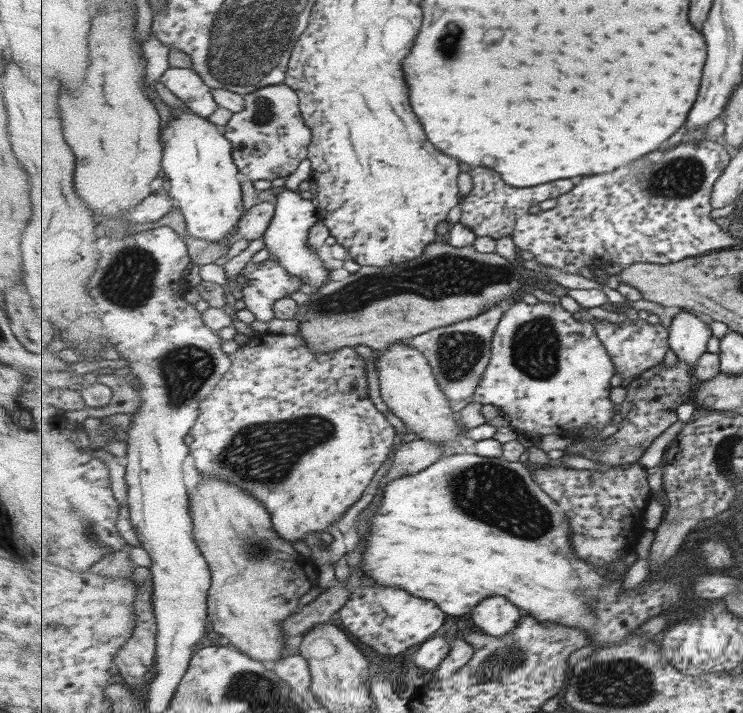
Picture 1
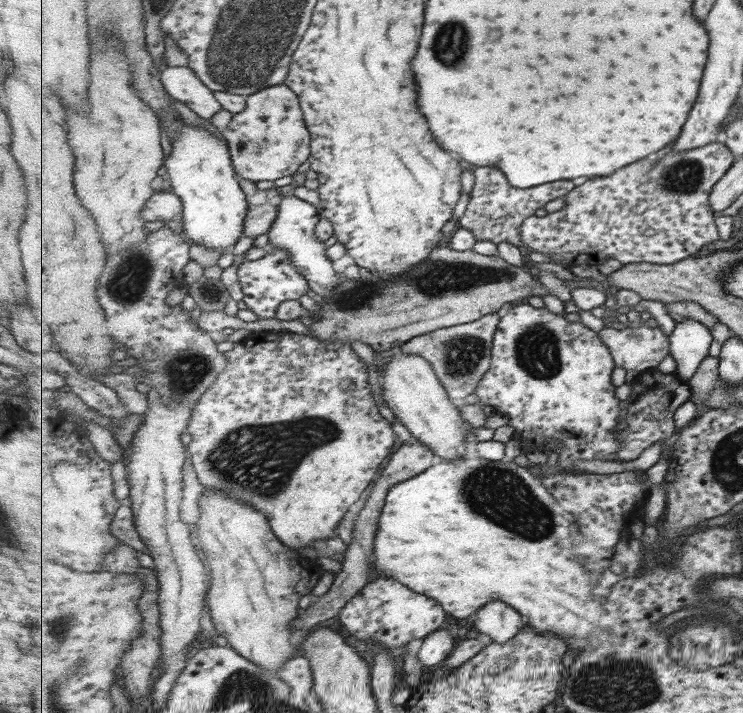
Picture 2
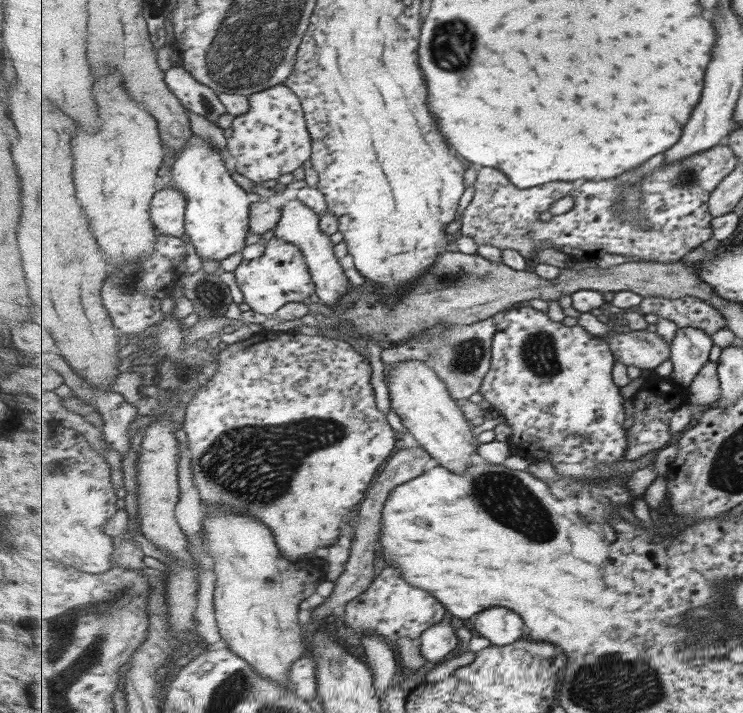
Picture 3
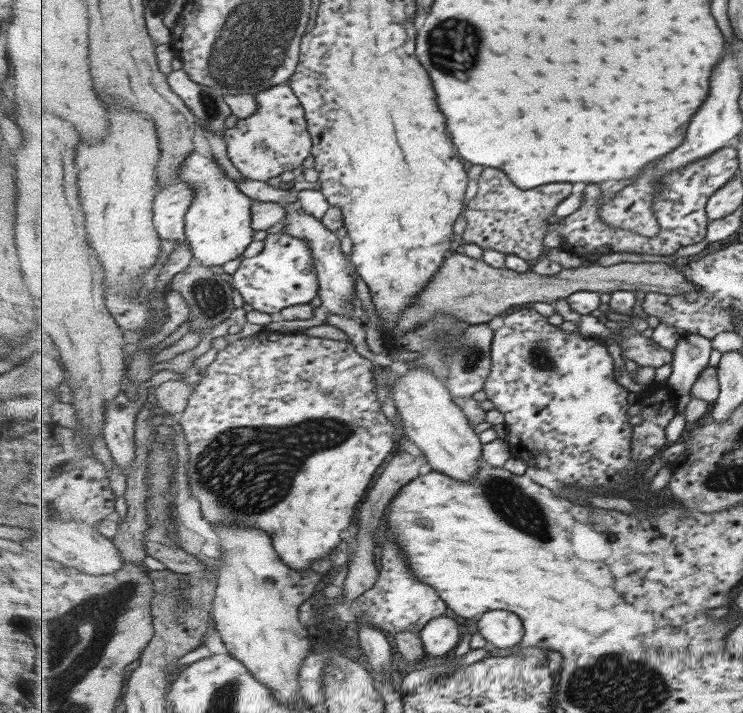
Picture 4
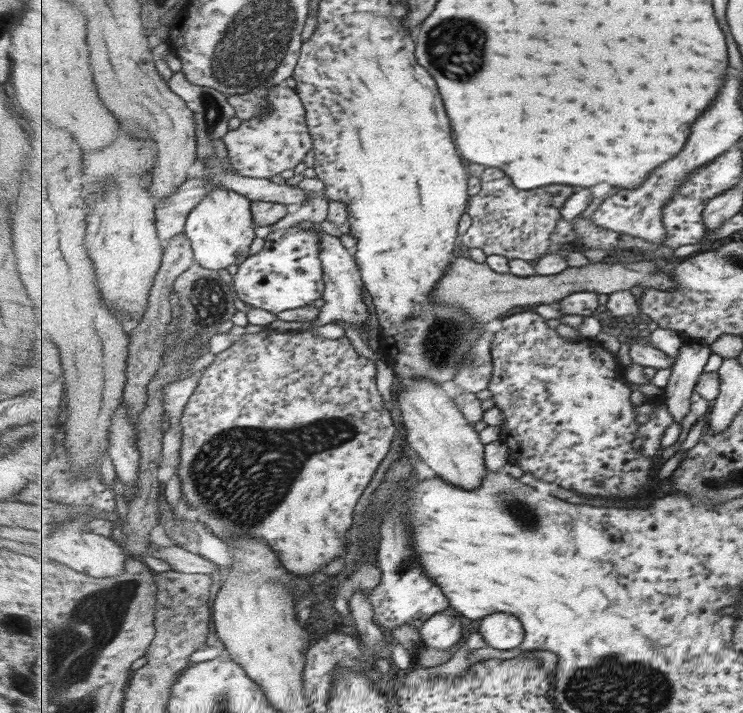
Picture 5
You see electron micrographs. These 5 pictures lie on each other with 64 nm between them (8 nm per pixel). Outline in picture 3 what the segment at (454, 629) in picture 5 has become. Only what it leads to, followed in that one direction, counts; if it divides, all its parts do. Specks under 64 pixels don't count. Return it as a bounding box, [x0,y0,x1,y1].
[421,619,460,663]

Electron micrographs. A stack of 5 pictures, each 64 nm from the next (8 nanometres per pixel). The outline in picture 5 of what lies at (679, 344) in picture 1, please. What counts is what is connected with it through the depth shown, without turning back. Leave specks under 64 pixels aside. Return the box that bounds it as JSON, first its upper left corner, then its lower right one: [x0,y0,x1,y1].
[664,341,712,422]

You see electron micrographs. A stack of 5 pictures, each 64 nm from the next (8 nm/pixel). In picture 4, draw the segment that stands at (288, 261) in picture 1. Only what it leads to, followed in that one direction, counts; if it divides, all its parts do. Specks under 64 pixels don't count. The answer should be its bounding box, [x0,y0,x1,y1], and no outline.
[263,207,360,333]

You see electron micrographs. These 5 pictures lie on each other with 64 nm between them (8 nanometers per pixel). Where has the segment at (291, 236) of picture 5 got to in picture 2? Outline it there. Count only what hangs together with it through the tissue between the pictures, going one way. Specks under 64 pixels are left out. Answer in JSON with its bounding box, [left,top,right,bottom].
[238,247,312,318]

